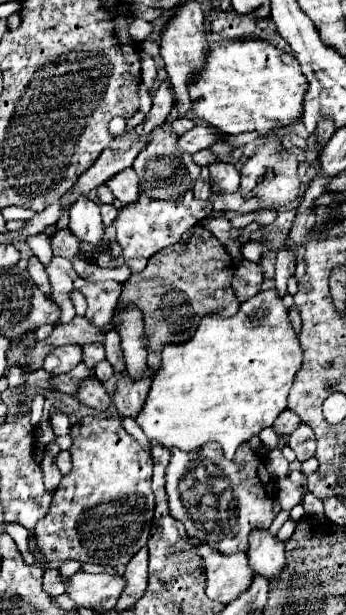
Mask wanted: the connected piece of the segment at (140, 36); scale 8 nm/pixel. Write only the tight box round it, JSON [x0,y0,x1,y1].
[127,16,153,42]

